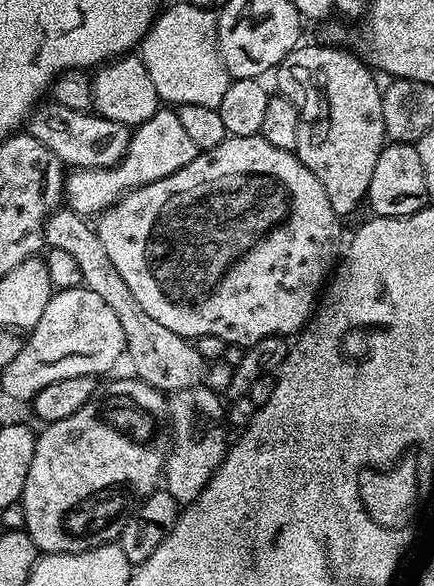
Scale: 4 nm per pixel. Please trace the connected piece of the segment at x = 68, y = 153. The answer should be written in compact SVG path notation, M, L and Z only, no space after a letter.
M53 101L40 102L32 110L25 127L34 139L41 141L45 149L59 158L60 163L71 169L112 166L126 151L127 142L131 139L131 131L125 124L94 113L67 109Z

